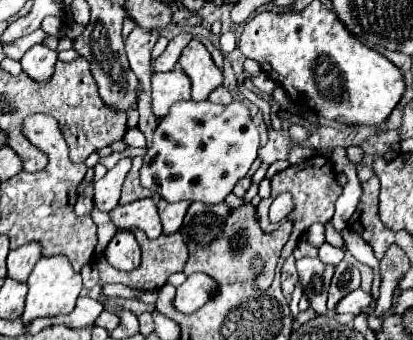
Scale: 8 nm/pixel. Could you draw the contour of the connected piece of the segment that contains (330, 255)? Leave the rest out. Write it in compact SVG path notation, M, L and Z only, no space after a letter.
M323 243L321 247L319 247L319 259L321 261L325 261L325 263L331 263L331 265L339 265L341 263L341 259L343 259L343 249L341 247L333 247L331 243Z

